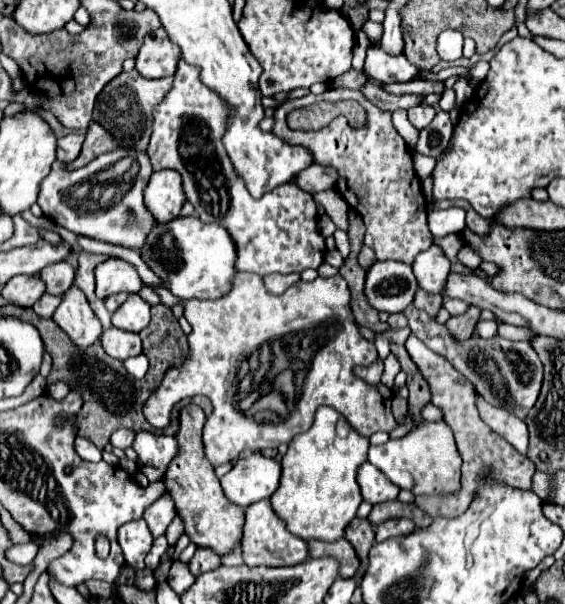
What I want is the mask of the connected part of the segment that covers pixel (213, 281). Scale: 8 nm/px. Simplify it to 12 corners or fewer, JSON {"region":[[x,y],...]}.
{"region":[[218,222],[156,224],[140,254],[180,300],[232,290],[236,244]]}

